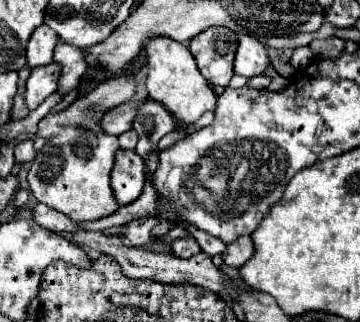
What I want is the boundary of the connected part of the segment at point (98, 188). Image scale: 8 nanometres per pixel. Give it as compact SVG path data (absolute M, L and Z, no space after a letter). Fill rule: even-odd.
M118 75L106 83L100 83L86 97L76 99L68 109L48 113L40 123L36 137L44 139L44 147L34 159L28 171L30 191L36 201L64 213L72 221L94 221L116 213L120 207L110 189L110 171L114 167L114 155L118 149L118 137L106 135L100 129L100 117L112 109L112 105L126 103L136 93L136 81L132 75Z

